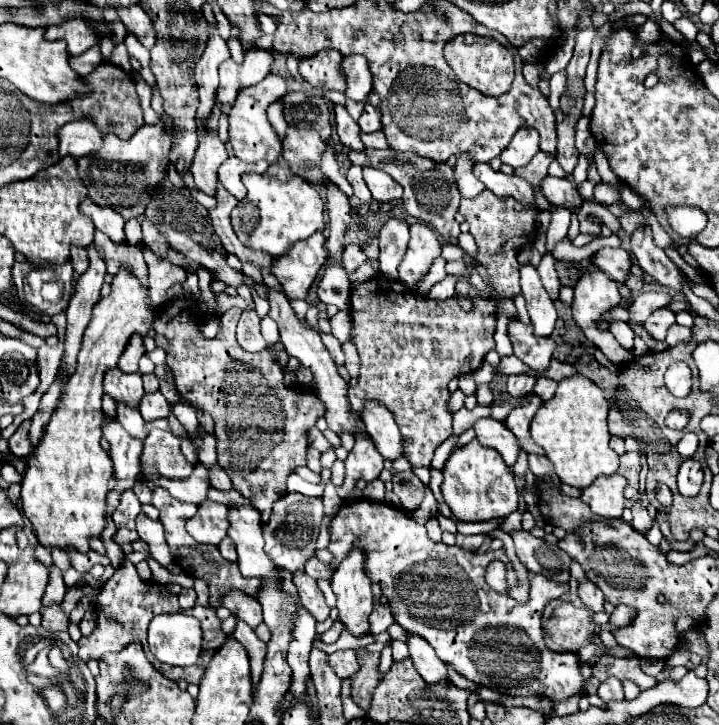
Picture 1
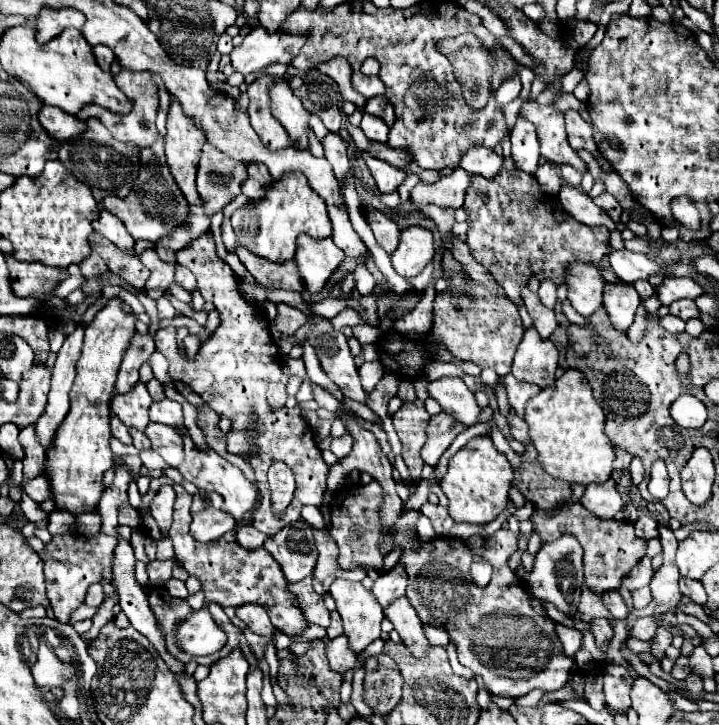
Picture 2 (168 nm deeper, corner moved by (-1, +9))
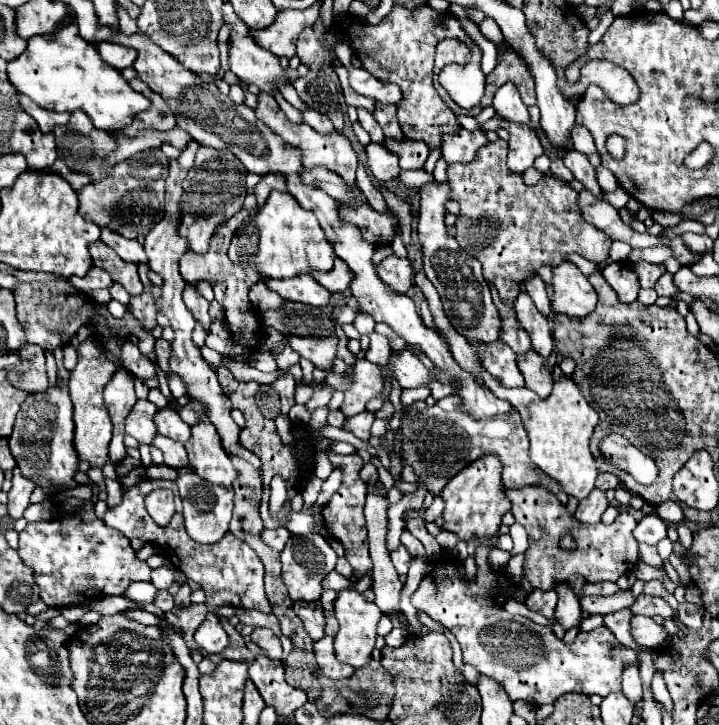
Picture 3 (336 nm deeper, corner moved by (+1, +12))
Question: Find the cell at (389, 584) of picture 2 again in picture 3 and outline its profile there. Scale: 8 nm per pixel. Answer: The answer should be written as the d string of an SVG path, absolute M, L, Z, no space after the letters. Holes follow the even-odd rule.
M400 546L398 550L394 550L392 554L392 562L394 562L394 568L396 568L396 572L400 574L400 576L406 576L408 574L408 564L410 564L410 554L406 552L406 548L404 546Z

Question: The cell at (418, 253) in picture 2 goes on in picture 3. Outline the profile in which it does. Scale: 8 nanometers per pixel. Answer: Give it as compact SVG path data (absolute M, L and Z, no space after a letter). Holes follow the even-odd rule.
M390 254L388 258L384 258L378 264L378 272L380 272L384 282L388 282L396 292L402 292L402 294L410 288L412 276L414 276L412 260L408 256L398 258L396 254Z

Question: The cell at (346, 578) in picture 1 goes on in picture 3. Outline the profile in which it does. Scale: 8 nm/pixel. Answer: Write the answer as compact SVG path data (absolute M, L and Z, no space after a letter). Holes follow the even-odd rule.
M344 588L338 590L338 598L334 600L334 614L340 622L340 630L334 638L334 652L336 658L344 664L350 664L354 668L362 668L368 664L372 650L374 650L374 640L376 640L376 626L378 620L382 618L380 608L374 602L368 602L364 594L360 594L354 588Z

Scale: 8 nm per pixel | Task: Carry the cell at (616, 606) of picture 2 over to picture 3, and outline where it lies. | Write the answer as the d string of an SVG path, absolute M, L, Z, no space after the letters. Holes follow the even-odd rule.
M640 594L630 610L632 610L632 614L644 614L644 616L660 616L660 618L674 616L674 610L666 604L666 600L648 596L648 594Z

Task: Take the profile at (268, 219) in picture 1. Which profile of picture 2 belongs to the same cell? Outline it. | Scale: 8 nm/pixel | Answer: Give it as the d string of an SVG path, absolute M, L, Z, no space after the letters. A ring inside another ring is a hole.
M288 173L276 181L268 189L264 201L250 201L248 205L236 209L232 215L232 227L242 247L272 263L286 263L294 259L296 239L300 233L308 233L312 239L332 237L332 223L326 205L300 173Z

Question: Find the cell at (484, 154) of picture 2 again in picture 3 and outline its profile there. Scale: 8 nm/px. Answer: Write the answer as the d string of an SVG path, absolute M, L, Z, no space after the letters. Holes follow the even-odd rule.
M460 130L456 136L444 136L442 140L442 156L448 164L470 164L478 150L488 144L488 138L484 132L468 132Z

